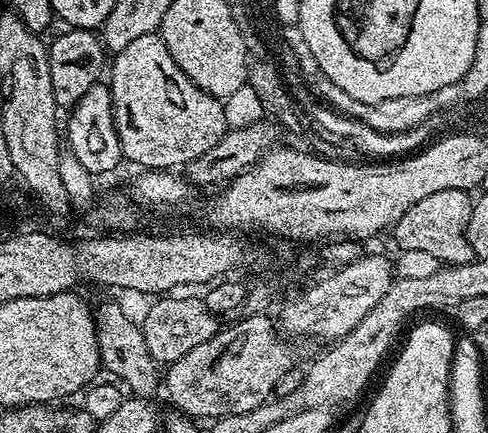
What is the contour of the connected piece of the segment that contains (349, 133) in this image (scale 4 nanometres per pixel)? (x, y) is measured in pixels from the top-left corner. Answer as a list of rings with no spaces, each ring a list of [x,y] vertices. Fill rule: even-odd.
[[[297,73],[291,77],[288,76],[287,79],[289,94],[292,95],[293,102],[303,112],[304,118],[308,122],[310,119],[311,122],[318,123],[327,134],[338,135],[339,138],[346,139],[361,154],[358,155],[361,157],[372,157],[377,161],[389,161],[394,157],[405,157],[410,153],[422,150],[430,141],[436,140],[442,133],[450,130],[450,116],[444,113],[427,117],[427,121],[423,121],[423,125],[415,125],[415,129],[407,129],[401,133],[379,133],[375,129],[371,129],[371,125],[363,125],[359,121],[348,119],[347,116],[339,114],[331,107],[326,107],[320,99],[316,99],[309,87],[305,88],[304,82],[306,83],[306,80]]]

